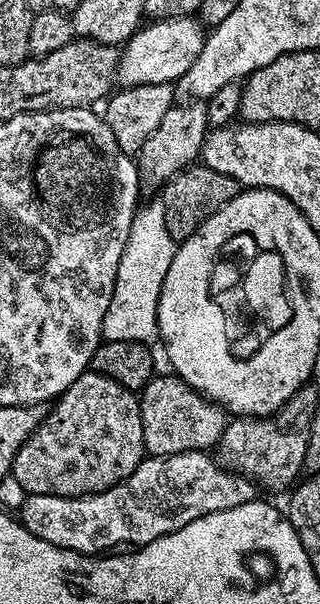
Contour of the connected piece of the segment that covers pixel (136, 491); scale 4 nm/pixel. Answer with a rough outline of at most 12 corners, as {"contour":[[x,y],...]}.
{"contour":[[210,453],[147,456],[105,492],[27,494],[33,536],[99,556],[256,501]]}

